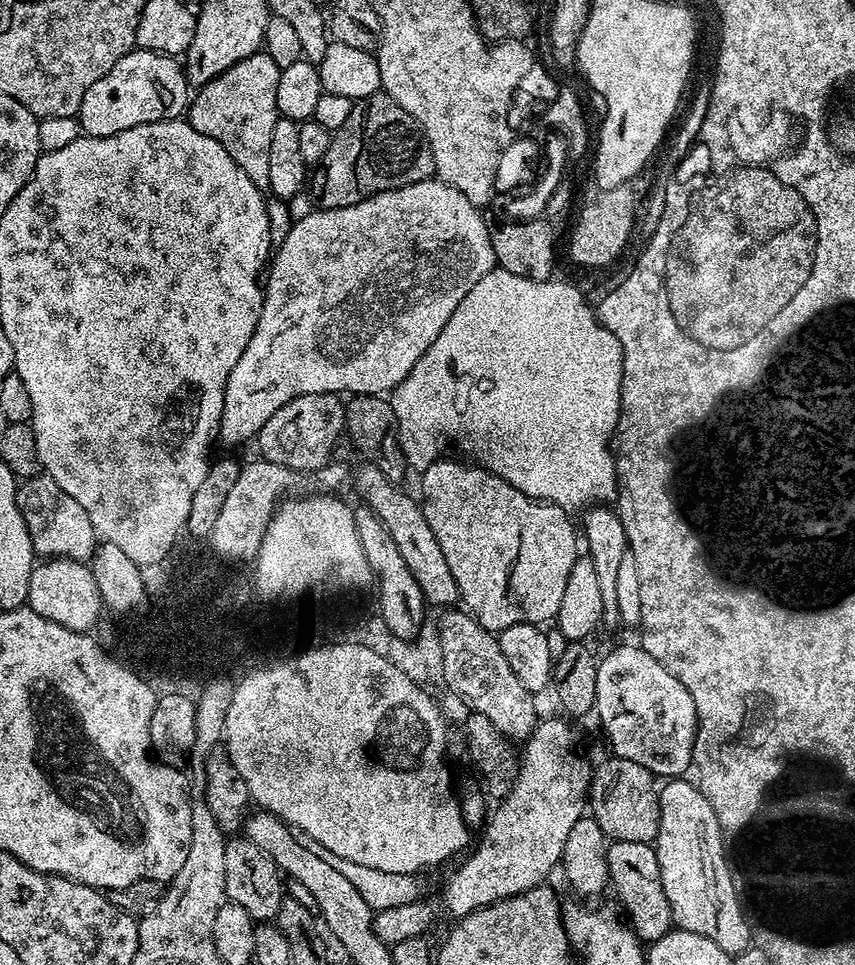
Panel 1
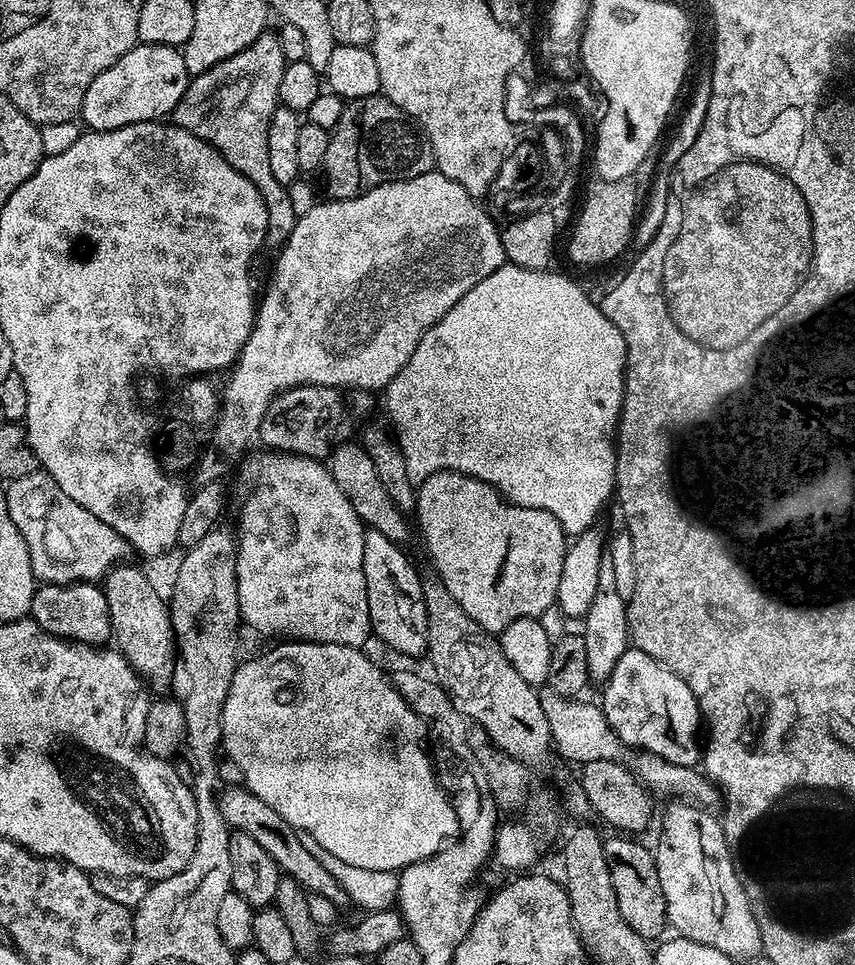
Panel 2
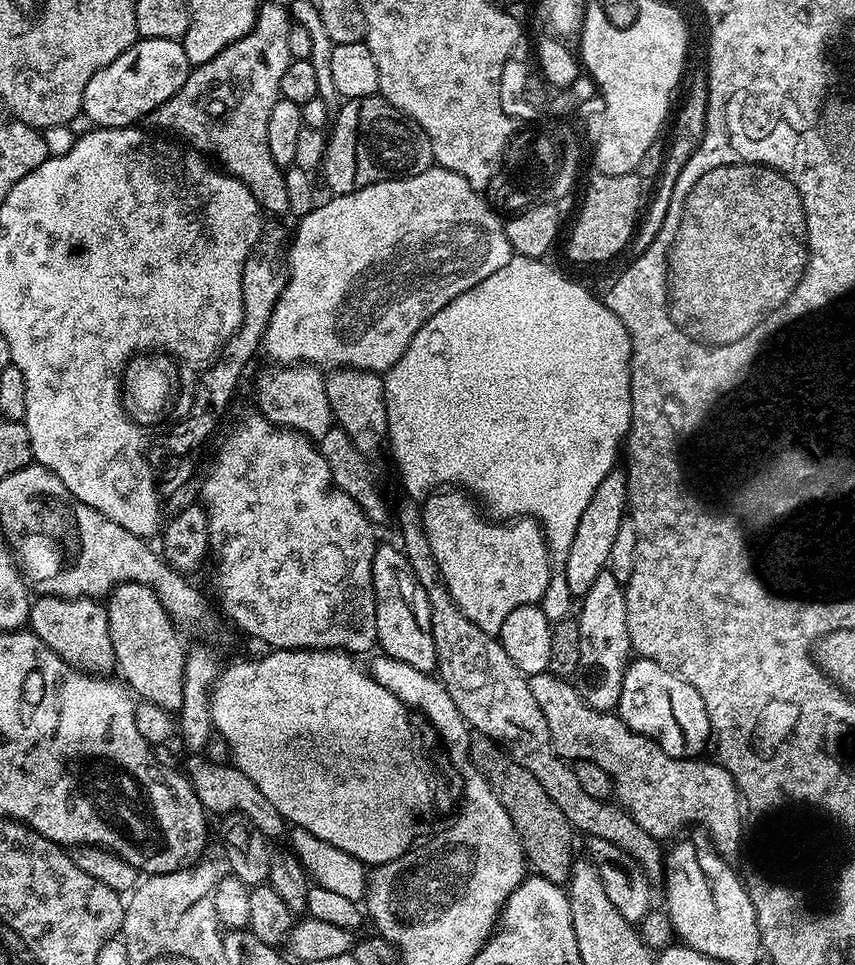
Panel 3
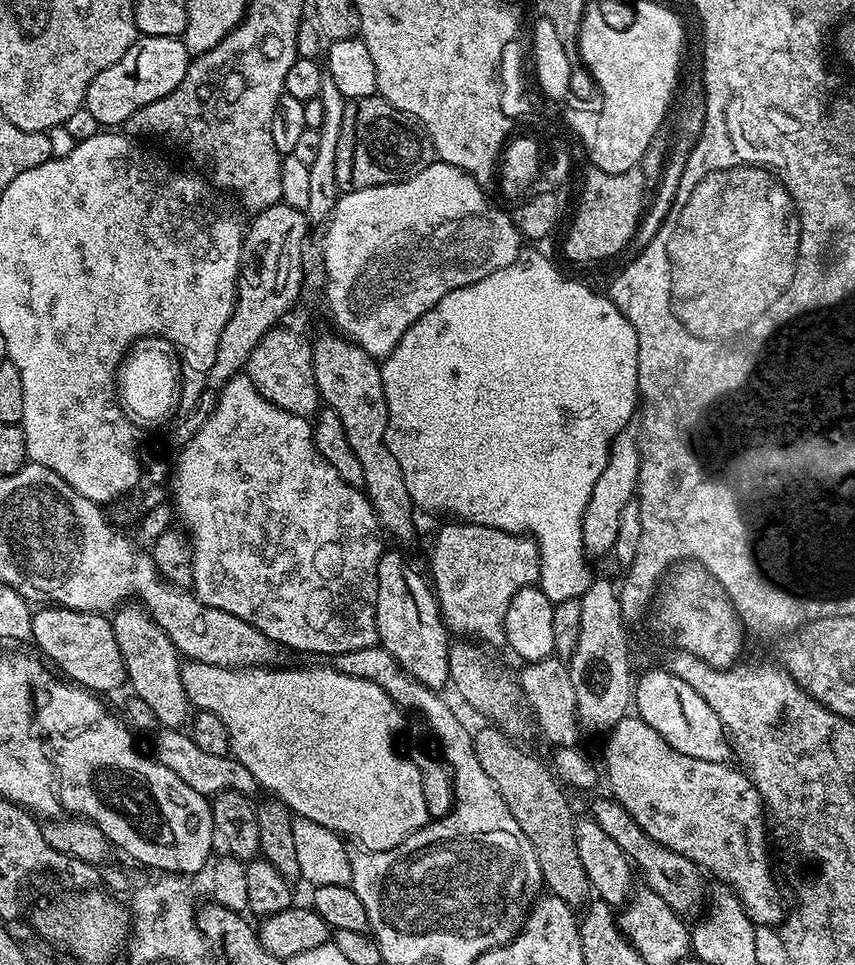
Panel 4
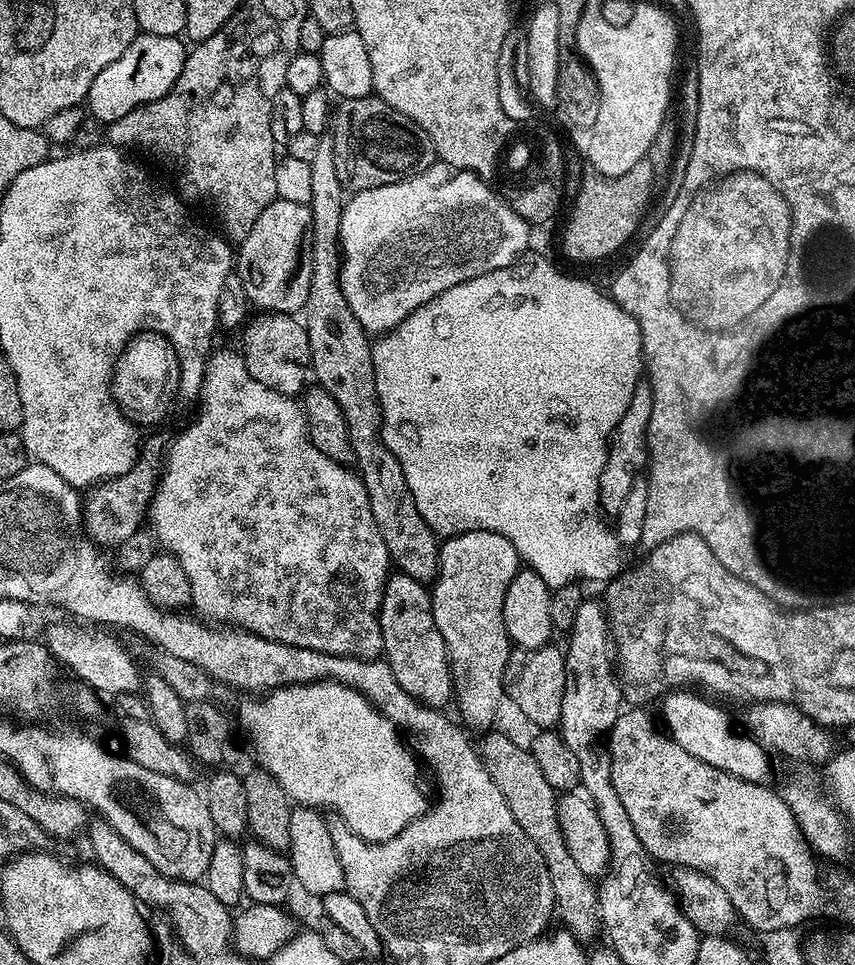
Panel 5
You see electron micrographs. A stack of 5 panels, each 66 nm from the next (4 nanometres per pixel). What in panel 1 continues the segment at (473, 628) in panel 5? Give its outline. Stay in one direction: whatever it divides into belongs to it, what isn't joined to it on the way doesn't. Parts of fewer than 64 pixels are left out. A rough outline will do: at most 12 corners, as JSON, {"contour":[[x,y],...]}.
{"contour":[[475,463],[418,503],[490,633],[555,621],[573,517]]}

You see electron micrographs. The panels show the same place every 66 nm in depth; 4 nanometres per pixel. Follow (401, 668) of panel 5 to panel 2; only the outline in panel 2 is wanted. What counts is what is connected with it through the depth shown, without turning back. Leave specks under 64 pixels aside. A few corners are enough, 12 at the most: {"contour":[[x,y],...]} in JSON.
{"contour":[[367,529],[372,631],[393,653],[428,650],[421,573]]}

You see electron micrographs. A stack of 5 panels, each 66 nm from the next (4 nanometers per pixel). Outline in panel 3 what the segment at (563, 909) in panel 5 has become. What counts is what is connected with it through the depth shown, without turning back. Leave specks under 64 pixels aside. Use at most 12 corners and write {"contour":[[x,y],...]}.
{"contour":[[489,736],[468,754],[510,814],[531,871],[567,885],[574,829]]}

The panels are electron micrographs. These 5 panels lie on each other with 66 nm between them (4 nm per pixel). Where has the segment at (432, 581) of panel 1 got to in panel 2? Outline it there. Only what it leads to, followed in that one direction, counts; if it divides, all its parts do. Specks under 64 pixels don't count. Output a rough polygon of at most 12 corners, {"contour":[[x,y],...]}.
{"contour":[[337,443],[330,471],[365,529],[407,545],[409,517],[359,443]]}

